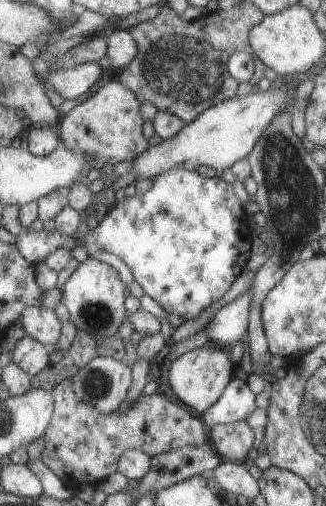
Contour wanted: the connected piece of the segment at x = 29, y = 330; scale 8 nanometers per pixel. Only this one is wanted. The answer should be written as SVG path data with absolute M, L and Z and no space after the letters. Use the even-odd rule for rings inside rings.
M25 306L18 317L25 335L50 347L60 336L61 324L53 310L41 306Z

